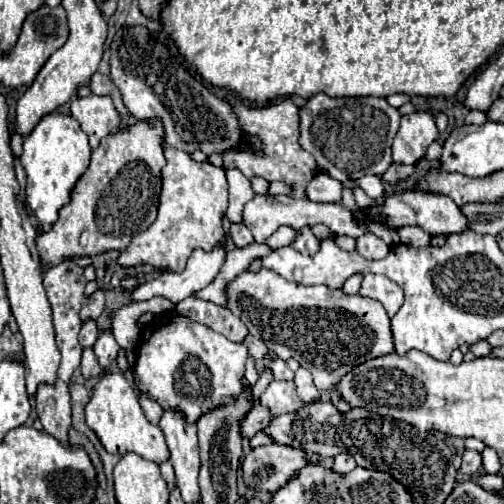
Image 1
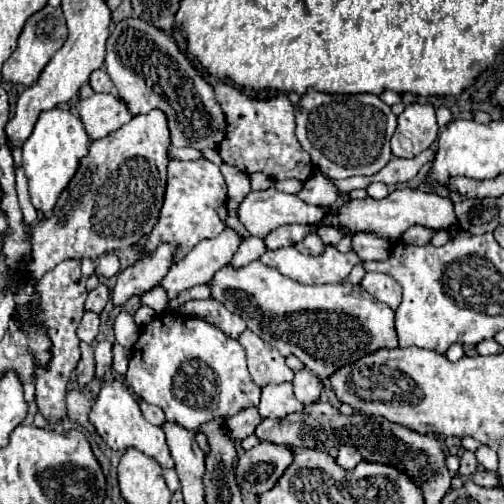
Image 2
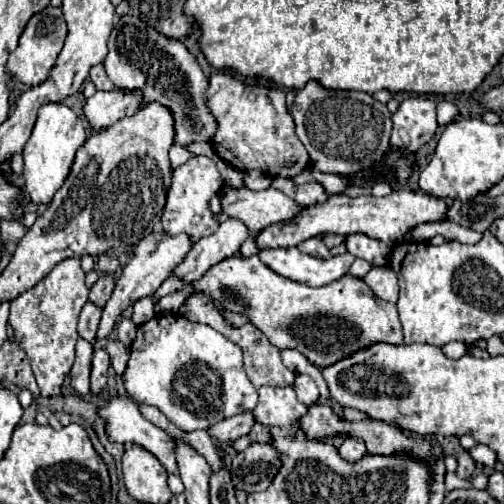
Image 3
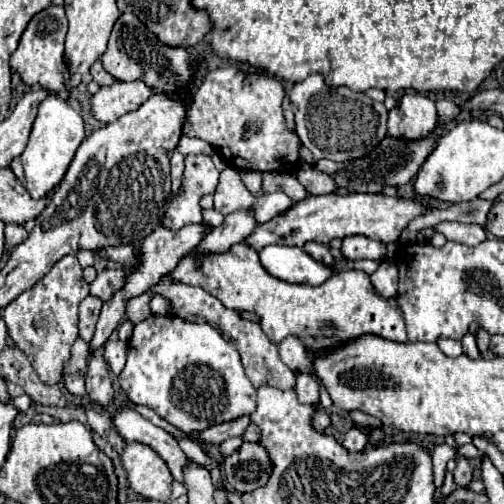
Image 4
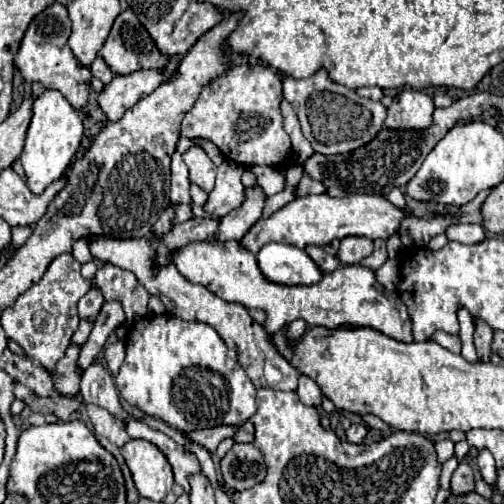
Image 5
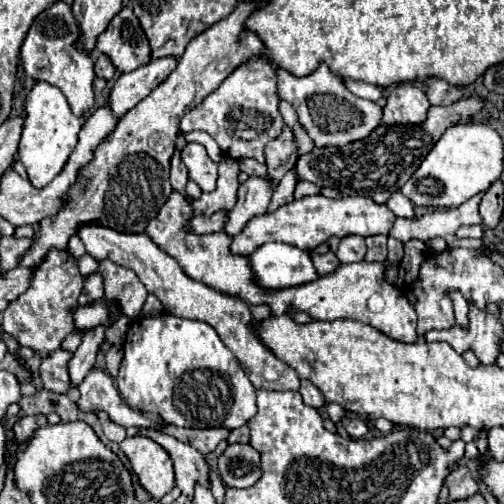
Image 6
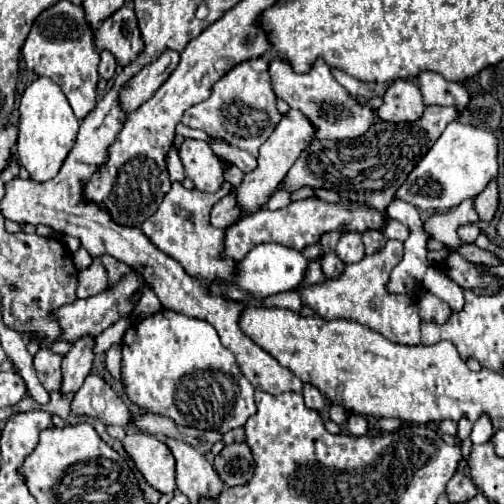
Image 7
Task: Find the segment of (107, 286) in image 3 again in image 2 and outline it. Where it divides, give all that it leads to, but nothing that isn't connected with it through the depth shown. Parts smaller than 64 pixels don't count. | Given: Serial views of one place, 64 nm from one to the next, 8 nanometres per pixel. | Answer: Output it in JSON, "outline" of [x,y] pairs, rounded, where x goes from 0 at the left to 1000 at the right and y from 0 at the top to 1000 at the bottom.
{"outline":[[[198,563],[190,575],[183,575],[183,579],[175,583],[167,611],[171,611],[175,619],[190,619],[190,623],[198,623],[198,619],[206,615],[210,599],[214,599],[214,587],[218,587],[218,575],[214,575],[206,563]]]}

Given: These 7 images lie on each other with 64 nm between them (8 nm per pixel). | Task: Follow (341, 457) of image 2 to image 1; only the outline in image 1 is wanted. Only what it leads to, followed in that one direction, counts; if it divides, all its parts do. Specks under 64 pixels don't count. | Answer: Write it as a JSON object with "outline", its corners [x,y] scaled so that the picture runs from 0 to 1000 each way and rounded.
{"outline":[[[675,901],[675,905],[663,909],[663,921],[659,921],[659,937],[663,937],[663,940],[687,944],[687,940],[694,940],[702,929],[706,929],[706,917],[698,913],[694,901]]]}

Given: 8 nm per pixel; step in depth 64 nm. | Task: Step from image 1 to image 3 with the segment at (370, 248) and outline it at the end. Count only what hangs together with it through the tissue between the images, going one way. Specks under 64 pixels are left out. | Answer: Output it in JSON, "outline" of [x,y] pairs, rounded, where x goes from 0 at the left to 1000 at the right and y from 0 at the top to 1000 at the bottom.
{"outline":[[[722,464],[687,468],[687,492],[706,512],[730,516],[742,528],[766,528],[774,516],[774,500],[778,500],[778,492],[770,484],[762,484],[758,476],[746,476],[746,472],[722,468]]]}

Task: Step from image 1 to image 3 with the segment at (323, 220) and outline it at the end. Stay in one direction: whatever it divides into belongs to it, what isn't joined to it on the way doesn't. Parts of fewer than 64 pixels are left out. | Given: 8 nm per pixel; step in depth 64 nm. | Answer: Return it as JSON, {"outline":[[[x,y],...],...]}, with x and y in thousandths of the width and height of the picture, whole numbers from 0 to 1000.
{"outline":[[[444,369],[444,389],[437,389],[437,401],[444,425],[464,425],[464,433],[488,440],[496,464],[512,464],[552,440],[575,440],[603,417],[603,409],[548,373],[504,381],[492,373],[464,377]]]}

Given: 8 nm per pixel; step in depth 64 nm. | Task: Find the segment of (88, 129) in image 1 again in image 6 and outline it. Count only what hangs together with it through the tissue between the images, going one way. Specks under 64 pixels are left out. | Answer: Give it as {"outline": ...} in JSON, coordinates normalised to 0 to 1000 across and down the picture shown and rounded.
{"outline":[[[313,115],[254,147],[238,147],[214,190],[214,214],[226,234],[246,230],[282,194],[290,194],[313,167],[321,167],[349,135],[349,115]]]}

